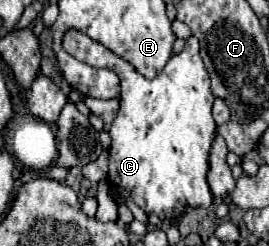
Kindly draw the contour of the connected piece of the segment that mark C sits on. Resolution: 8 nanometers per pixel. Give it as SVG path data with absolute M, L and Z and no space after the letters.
M79 30L65 34L63 48L91 66L109 66L121 78L121 106L109 130L113 140L109 148L109 184L127 188L133 202L145 214L157 214L161 220L165 216L179 216L185 204L207 208L213 202L205 176L209 146L215 136L215 120L211 116L215 98L199 56L199 40L191 36L183 52L173 54L153 80L137 74L125 60L109 56L107 48Z

